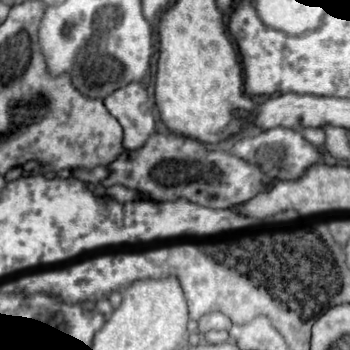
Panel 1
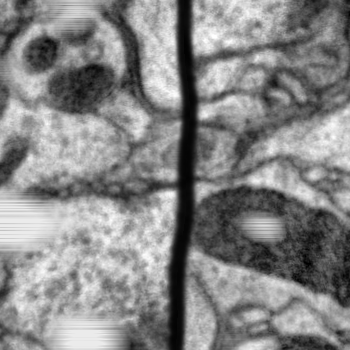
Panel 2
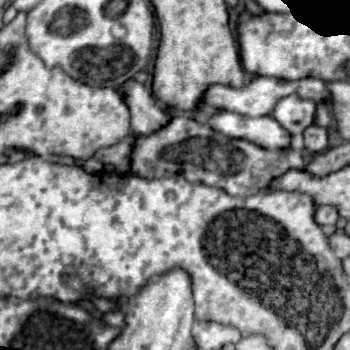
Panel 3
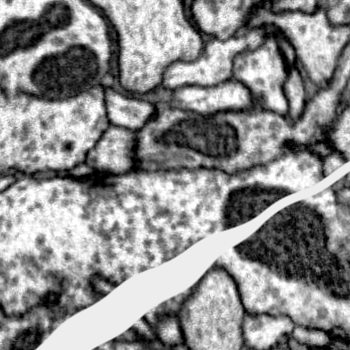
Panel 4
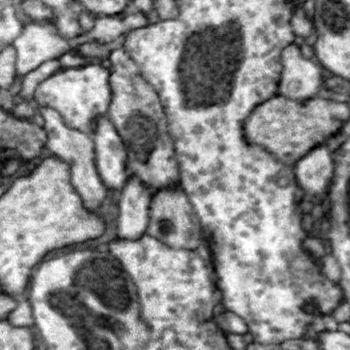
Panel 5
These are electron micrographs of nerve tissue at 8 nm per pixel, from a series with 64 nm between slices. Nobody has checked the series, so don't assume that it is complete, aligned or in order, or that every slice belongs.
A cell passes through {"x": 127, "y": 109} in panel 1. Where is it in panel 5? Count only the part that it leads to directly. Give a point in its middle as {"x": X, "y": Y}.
{"x": 134, "y": 214}

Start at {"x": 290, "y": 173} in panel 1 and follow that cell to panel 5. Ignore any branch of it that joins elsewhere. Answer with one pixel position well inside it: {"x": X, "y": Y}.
{"x": 111, "y": 166}

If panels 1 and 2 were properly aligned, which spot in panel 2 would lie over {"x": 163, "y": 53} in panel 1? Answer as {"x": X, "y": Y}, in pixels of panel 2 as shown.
{"x": 138, "y": 48}

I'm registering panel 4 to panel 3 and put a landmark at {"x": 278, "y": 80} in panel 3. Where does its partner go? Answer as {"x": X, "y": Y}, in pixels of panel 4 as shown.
{"x": 233, "y": 35}

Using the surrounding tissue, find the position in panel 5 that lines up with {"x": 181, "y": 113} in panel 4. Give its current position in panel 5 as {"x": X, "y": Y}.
{"x": 124, "y": 169}

